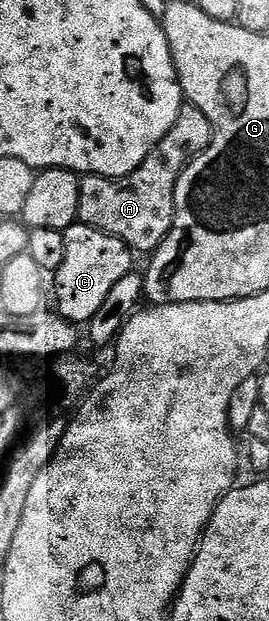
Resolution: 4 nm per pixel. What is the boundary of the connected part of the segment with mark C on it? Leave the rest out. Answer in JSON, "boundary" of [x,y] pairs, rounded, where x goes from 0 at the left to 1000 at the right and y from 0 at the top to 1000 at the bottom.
{"boundary":[[[316,359],[260,361],[238,374],[245,388],[245,415],[230,427],[201,438],[208,449],[204,499],[227,512],[249,514],[279,523],[323,523],[342,519],[349,504],[379,498],[379,485],[409,478],[409,465],[454,452],[494,435],[494,406],[439,382],[398,378],[327,366]]]}

